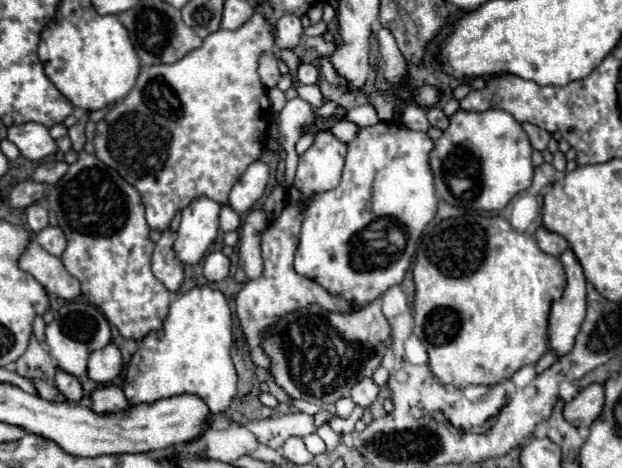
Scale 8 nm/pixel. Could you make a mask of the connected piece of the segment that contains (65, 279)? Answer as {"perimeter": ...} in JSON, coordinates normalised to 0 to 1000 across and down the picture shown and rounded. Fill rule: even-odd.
{"perimeter":[[[56,509],[47,513],[40,538],[34,543],[31,573],[47,581],[79,628],[105,641],[117,641],[130,628],[130,607],[124,607],[124,594],[108,585],[98,551],[72,538]]]}

